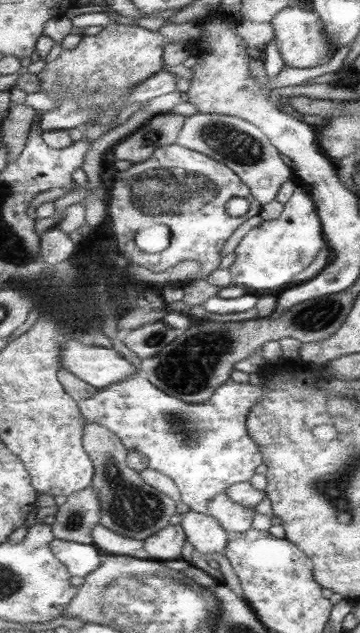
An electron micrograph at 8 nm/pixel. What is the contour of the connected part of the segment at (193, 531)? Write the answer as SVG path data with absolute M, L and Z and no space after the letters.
M191 509L182 515L179 522L186 530L186 540L200 555L225 554L230 533L211 515L196 513Z

